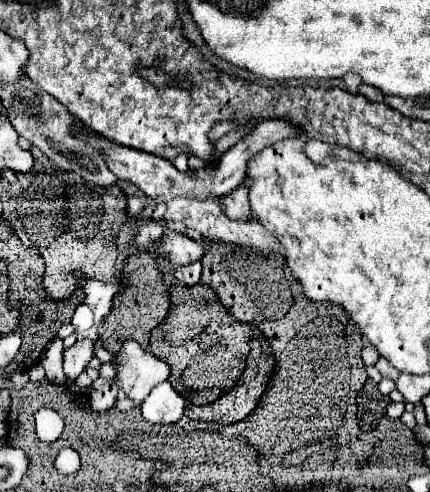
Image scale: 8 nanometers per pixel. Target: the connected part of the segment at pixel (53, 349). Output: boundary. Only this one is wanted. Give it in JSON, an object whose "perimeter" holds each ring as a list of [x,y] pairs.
{"perimeter":[[[54,339],[50,341],[46,353],[44,353],[44,359],[42,359],[42,365],[46,369],[46,377],[50,383],[58,383],[58,385],[64,385],[68,379],[64,377],[62,373],[62,353],[64,353],[64,345],[62,345],[62,339]]]}

